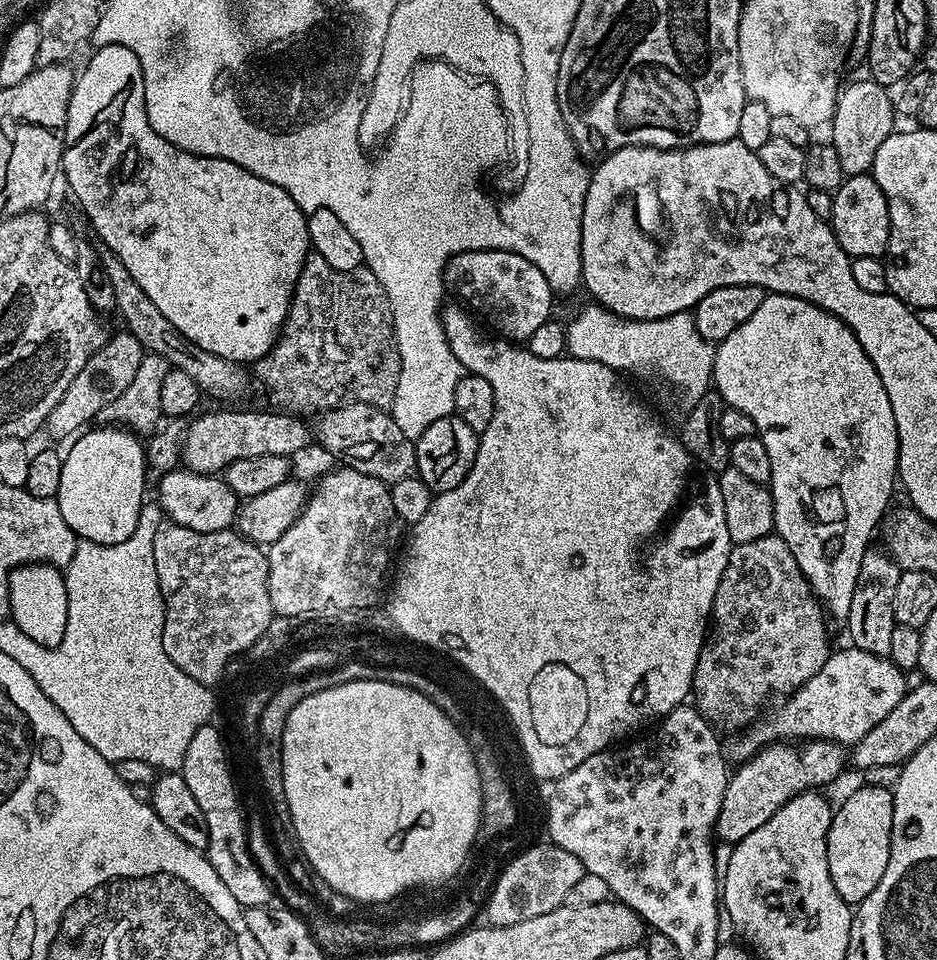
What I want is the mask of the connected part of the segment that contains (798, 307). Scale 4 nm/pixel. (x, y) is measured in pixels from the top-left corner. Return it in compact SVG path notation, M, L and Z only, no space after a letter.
M765 295L762 306L754 310L751 318L746 318L734 334L715 345L716 357L712 371L712 384L715 391L720 393L720 399L727 407L742 410L750 422L754 422L762 446L766 446L770 453L770 466L772 467L772 483L770 491L772 503L776 505L774 514L774 532L777 536L784 537L786 546L790 546L790 554L794 554L794 562L798 562L798 570L808 580L812 593L816 595L821 605L826 606L840 619L847 621L850 614L850 598L854 598L854 586L858 582L858 570L862 566L864 553L869 551L868 539L872 531L881 527L882 521L889 511L888 503L892 500L892 487L898 484L898 426L894 422L894 410L890 410L890 397L886 395L886 386L882 386L882 378L878 378L878 370L874 370L874 362L866 358L858 338L842 323L837 316L832 316L826 310L814 306L797 296Z

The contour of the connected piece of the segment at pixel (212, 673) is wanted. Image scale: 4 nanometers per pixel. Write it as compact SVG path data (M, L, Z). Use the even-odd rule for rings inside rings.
M164 518L158 526L158 534L154 534L154 570L164 599L162 646L170 662L199 684L216 686L220 679L225 679L229 665L236 660L235 656L252 649L274 618L265 549L236 530L199 532Z

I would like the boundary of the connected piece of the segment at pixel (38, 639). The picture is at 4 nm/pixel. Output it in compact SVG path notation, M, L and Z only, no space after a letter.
M24 564L16 568L8 579L10 590L10 620L26 638L34 638L37 646L56 648L66 634L68 591L66 576L50 564Z

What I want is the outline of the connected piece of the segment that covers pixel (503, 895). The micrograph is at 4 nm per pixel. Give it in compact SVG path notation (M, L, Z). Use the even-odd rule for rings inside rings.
M543 842L537 848L528 848L524 853L513 855L504 873L496 880L488 896L488 920L491 927L514 926L514 922L526 922L526 918L538 918L538 914L550 914L550 910L561 907L566 893L584 876L584 867L574 854Z

